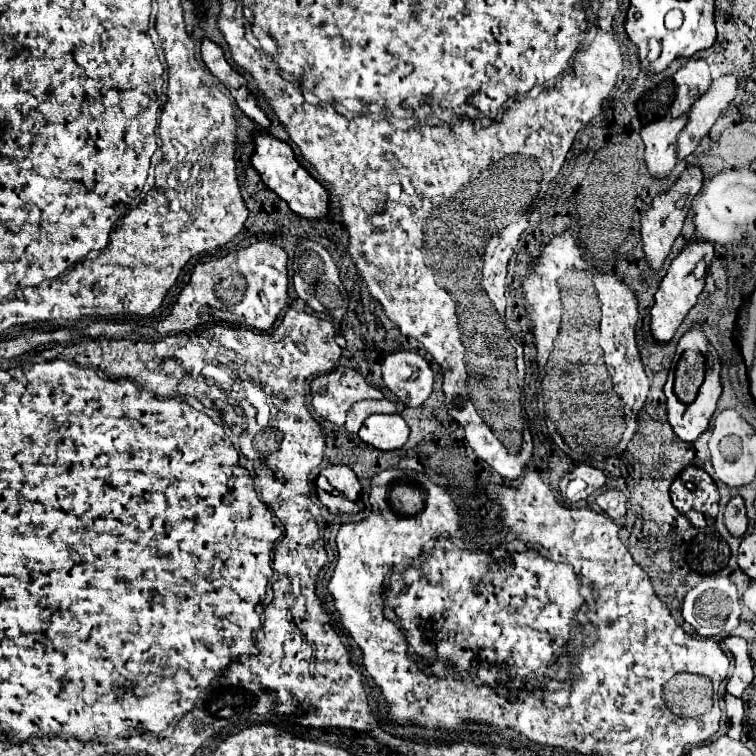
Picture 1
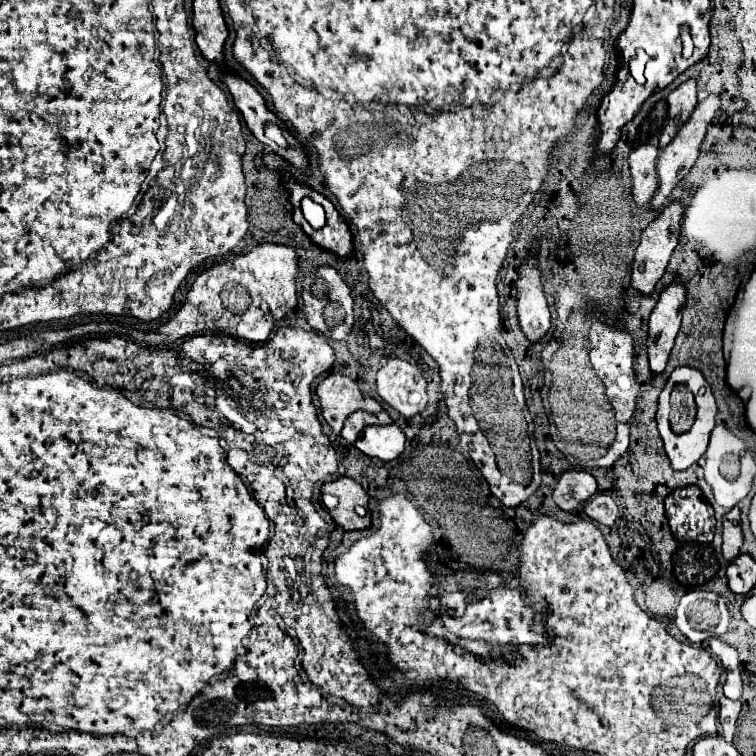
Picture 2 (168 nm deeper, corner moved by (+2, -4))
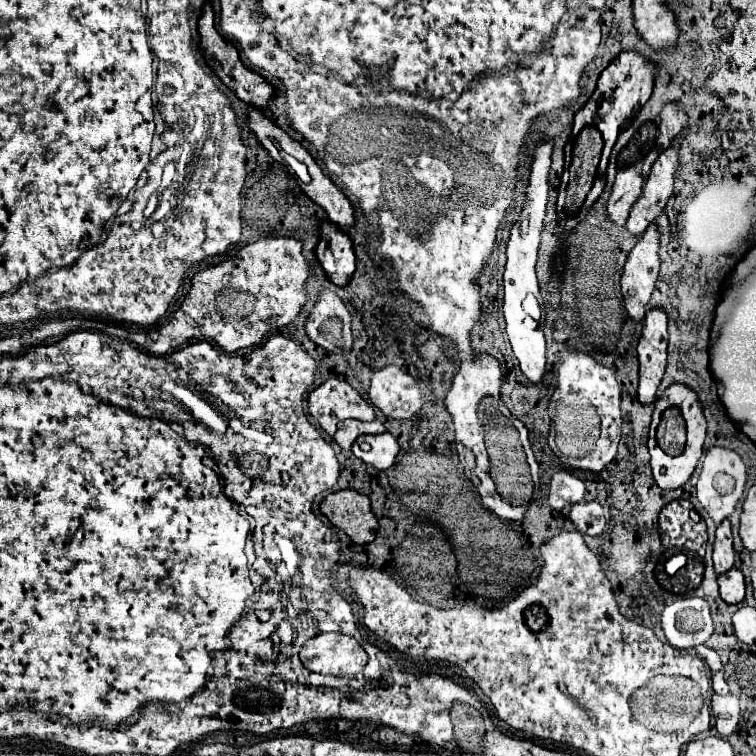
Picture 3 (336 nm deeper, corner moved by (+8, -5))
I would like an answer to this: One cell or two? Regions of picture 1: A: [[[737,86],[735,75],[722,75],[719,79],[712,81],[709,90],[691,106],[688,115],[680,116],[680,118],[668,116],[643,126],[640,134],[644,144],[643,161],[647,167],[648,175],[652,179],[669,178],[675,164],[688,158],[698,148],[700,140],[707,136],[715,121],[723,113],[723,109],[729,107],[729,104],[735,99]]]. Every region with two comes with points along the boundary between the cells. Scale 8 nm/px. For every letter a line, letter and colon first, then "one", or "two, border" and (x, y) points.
A: two, border (688, 115), (675, 141), (675, 159), (677, 161)

